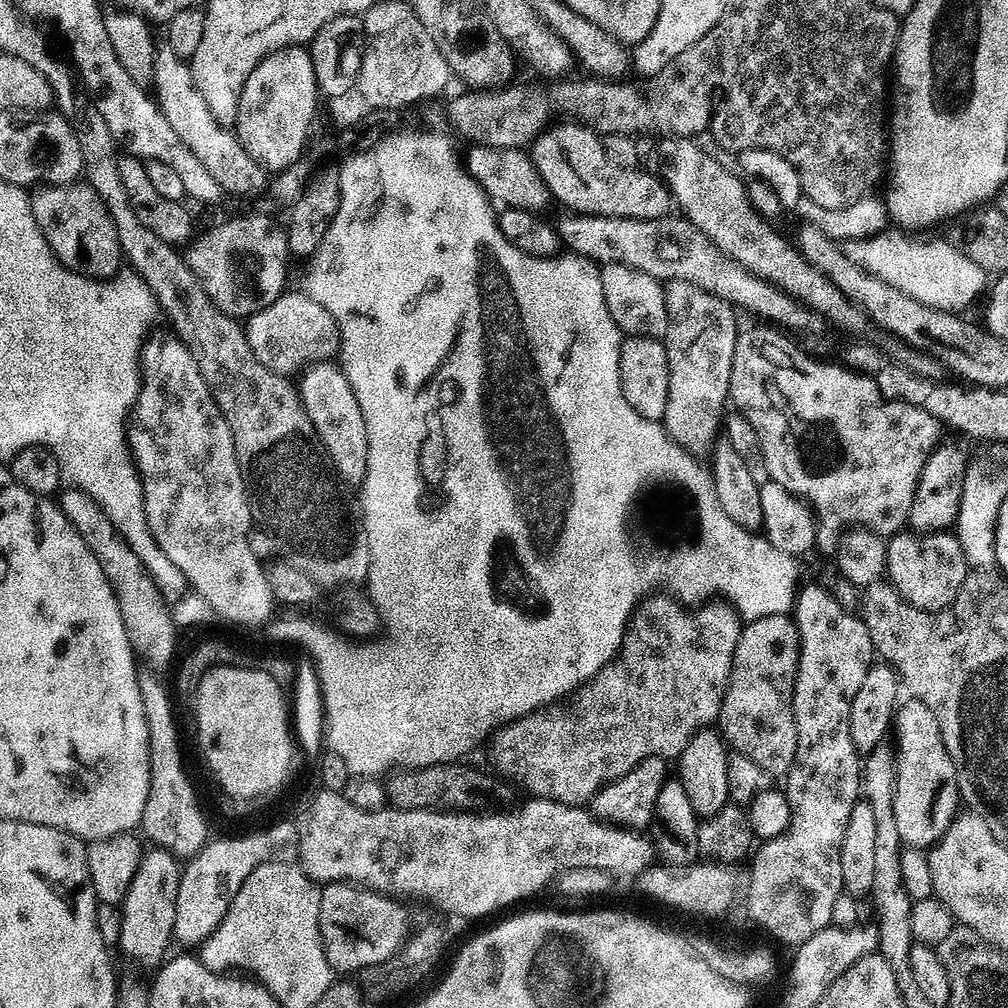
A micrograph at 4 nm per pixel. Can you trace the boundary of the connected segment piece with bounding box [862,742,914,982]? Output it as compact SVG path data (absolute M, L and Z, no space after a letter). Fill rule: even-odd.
M891 743L879 744L875 752L867 757L868 765L862 768L862 796L872 811L872 826L876 829L874 838L874 886L872 887L871 903L876 903L875 923L879 927L880 947L879 955L888 961L889 967L896 972L896 978L900 982L911 981L911 952L914 945L914 904L904 884L902 845L898 834L898 822L894 818L894 794L896 793L896 754Z

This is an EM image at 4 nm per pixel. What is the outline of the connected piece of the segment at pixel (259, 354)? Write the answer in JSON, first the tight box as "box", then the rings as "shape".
{"box":[246,292,339,378],"shape":[[[286,292],[278,302],[249,317],[246,331],[254,356],[276,376],[290,378],[302,366],[327,363],[339,353],[339,332],[330,314],[318,300],[302,292]]]}

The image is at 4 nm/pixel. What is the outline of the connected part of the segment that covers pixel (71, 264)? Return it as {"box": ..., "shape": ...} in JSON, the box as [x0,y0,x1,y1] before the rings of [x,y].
{"box":[30,182,126,281],"shape":[[[77,182],[66,186],[44,186],[35,195],[30,200],[34,222],[38,222],[38,230],[46,238],[50,250],[68,271],[77,272],[80,276],[85,276],[87,280],[105,281],[120,275],[126,257],[124,248],[120,245],[118,220],[108,213],[110,208],[105,197],[99,196],[91,183]]]}

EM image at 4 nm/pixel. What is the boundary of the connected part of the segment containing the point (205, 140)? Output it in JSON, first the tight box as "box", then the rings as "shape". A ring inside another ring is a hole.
{"box":[152,54,267,197],"shape":[[[171,54],[157,55],[152,86],[156,90],[156,103],[167,124],[229,197],[258,196],[267,189],[267,171],[246,154],[239,137],[233,131],[217,123],[216,116],[206,106],[206,102],[202,101],[202,96],[197,94],[191,67],[187,63],[177,60]]]}

